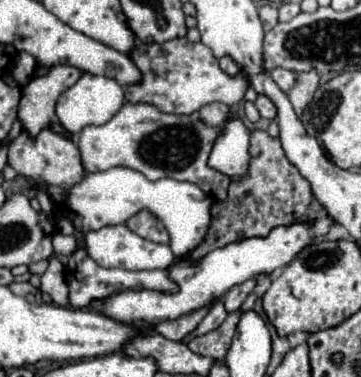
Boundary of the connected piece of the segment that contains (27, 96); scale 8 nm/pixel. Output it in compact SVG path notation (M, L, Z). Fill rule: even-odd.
M68 64L52 66L48 74L34 76L24 88L18 104L18 120L22 122L22 130L28 132L30 138L36 138L40 130L44 130L54 118L56 100L64 90L68 90L82 76L78 68Z

